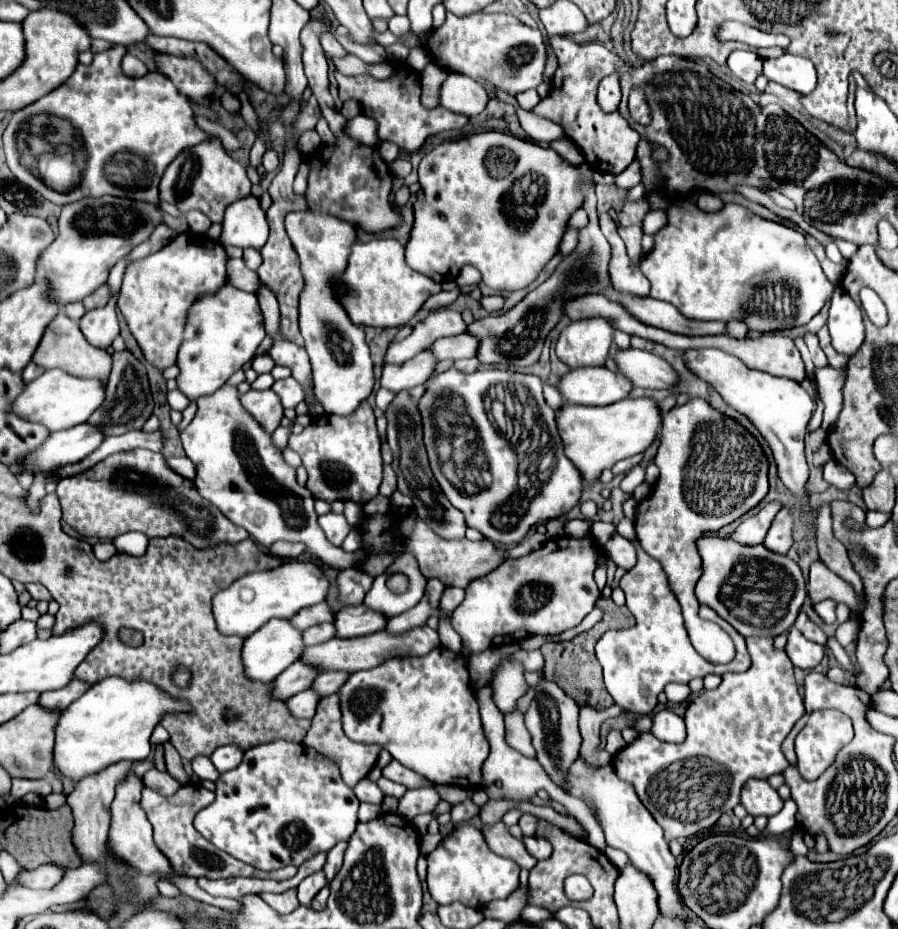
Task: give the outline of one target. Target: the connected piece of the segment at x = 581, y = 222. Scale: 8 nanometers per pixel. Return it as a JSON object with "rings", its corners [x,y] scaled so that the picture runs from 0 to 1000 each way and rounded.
{"rings":[[[644,224],[644,226],[637,230],[637,235],[635,235],[635,239],[633,239],[633,245],[646,248],[646,245],[650,245],[653,241],[655,241],[655,230],[653,230],[650,224]]]}

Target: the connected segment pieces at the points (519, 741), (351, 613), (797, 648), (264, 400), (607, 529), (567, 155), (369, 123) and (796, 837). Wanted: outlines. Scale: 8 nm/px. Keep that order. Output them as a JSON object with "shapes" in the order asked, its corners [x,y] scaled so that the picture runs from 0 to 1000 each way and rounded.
{"shapes":[[[[570,766],[563,769],[563,797],[568,803],[572,803],[579,812],[588,814],[588,816],[597,816],[597,809],[590,801],[590,790],[584,781],[584,769],[579,766]]],[[[405,650],[381,654],[374,661],[374,682],[376,687],[396,687],[405,682],[416,682],[430,676],[432,665],[425,659],[412,657]]],[[[882,678],[878,682],[875,704],[884,717],[889,717],[893,721],[904,721],[915,713],[918,702],[920,702],[920,695],[913,695],[913,693],[898,689],[891,678]]],[[[278,420],[276,424],[269,424],[269,435],[296,465],[303,467],[312,459],[316,439],[305,420]]],[[[659,562],[659,566],[657,566],[657,575],[659,575],[661,583],[668,588],[673,588],[684,573],[686,573],[686,566],[677,564],[677,562]]],[[[628,149],[628,151],[615,151],[612,153],[612,159],[619,161],[628,172],[633,172],[635,177],[641,177],[648,172],[648,166],[644,161],[644,157],[635,151],[635,149]]],[[[399,123],[396,127],[392,127],[392,129],[388,131],[388,138],[385,138],[385,140],[388,140],[388,144],[390,144],[392,149],[396,149],[399,153],[414,155],[414,157],[419,157],[419,155],[423,153],[419,129],[416,129],[416,127],[410,127],[410,125],[405,125],[405,123]]],[[[889,893],[881,902],[880,915],[885,921],[899,921],[901,914],[895,907],[896,895]]]]}

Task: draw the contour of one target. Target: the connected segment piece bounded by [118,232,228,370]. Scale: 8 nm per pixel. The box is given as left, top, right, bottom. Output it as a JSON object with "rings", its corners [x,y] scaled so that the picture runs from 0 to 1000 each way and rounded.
{"rings":[[[203,250],[178,271],[149,280],[140,286],[131,316],[131,332],[169,394],[183,398],[196,392],[196,381],[203,368],[203,349],[207,347],[207,332],[212,332],[216,319],[223,319],[225,314],[241,314],[243,308],[252,306],[252,282],[254,273],[243,258]]]}

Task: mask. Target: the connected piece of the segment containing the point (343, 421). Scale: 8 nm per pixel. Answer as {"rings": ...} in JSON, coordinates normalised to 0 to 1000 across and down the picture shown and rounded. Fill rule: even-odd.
{"rings":[[[403,435],[394,448],[359,448],[347,452],[336,467],[325,467],[321,480],[336,491],[336,499],[343,508],[341,525],[350,536],[361,540],[392,538],[408,543],[421,534],[425,519],[425,491],[423,469],[419,463],[419,448],[410,435]]]}

